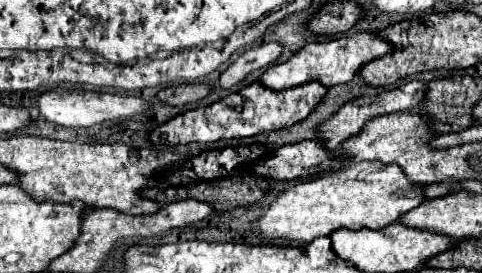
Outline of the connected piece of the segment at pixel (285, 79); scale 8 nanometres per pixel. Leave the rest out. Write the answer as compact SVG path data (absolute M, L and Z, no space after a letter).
M355 34L355 36L345 36L345 38L337 38L337 40L329 40L329 42L321 42L321 44L307 44L305 48L301 48L297 54L293 54L287 62L283 64L275 64L271 66L263 78L261 84L273 90L283 90L283 88L293 88L305 82L315 82L319 80L323 86L335 86L335 84L345 84L349 82L367 62L381 58L385 54L393 52L393 46L377 36L377 34Z

